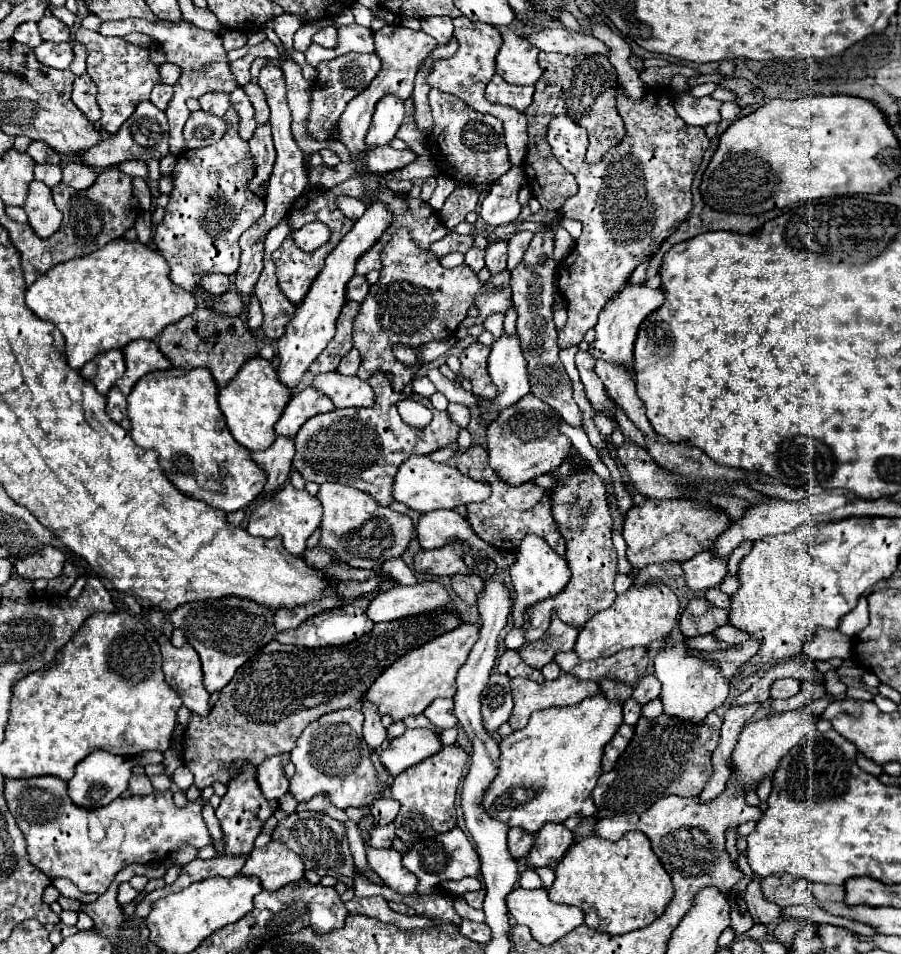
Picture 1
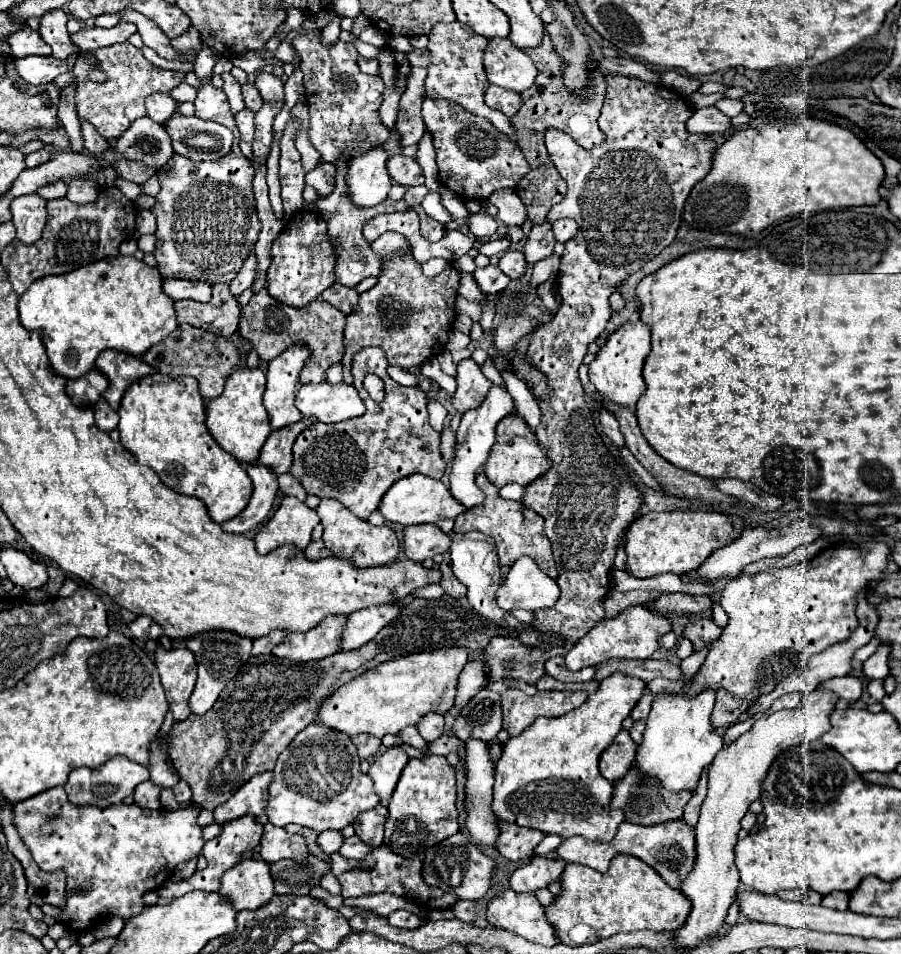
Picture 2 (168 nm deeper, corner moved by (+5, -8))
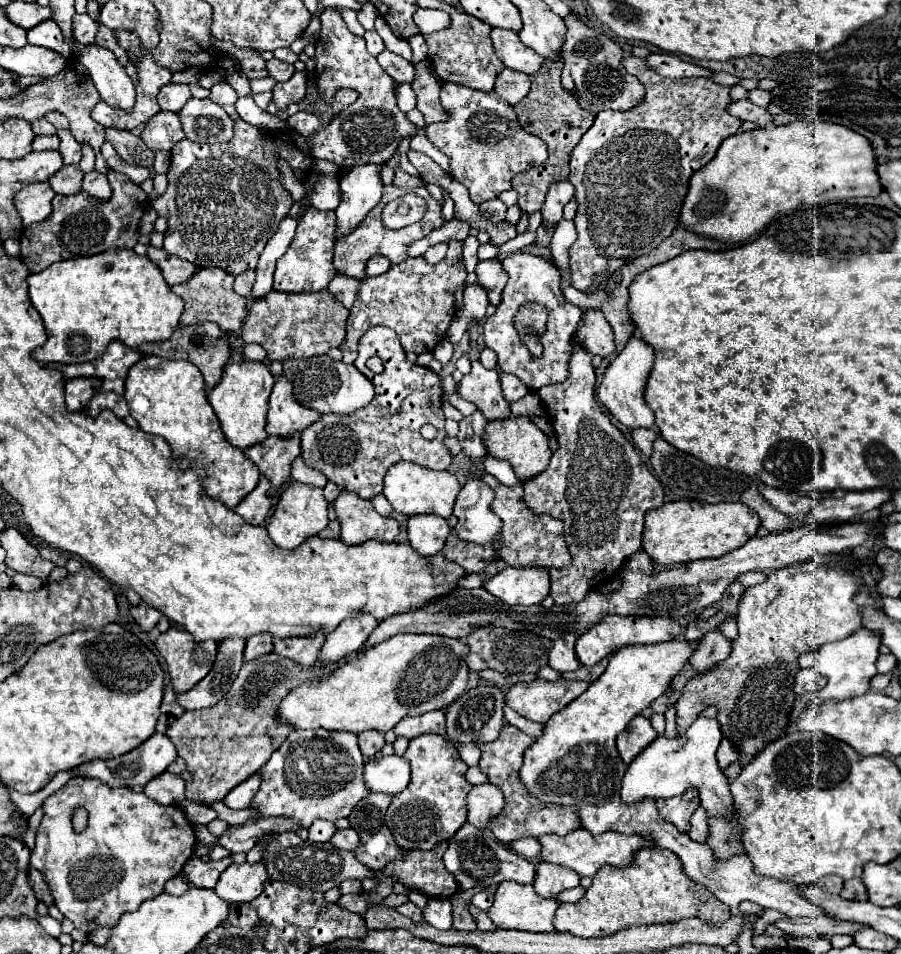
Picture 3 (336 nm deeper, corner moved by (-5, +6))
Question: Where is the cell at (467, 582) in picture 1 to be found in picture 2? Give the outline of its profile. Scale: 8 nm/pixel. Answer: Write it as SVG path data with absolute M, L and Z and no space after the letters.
M445 553L445 559L441 561L441 567L439 567L439 569L441 569L441 573L443 573L443 577L441 577L441 587L443 587L443 591L445 591L447 595L455 597L455 599L463 599L463 597L467 595L467 587L453 575L449 553Z

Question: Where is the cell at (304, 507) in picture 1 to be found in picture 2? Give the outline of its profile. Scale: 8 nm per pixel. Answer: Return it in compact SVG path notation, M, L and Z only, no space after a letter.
M285 497L275 515L263 523L253 539L257 553L265 555L285 543L305 551L311 541L311 531L317 523L319 515L313 509L309 509L297 497Z

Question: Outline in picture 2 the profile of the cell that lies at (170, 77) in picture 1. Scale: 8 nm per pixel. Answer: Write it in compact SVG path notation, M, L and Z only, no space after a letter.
M181 83L177 85L173 91L169 91L169 95L175 99L175 101L193 101L197 97L197 89L193 89L191 85L187 83Z

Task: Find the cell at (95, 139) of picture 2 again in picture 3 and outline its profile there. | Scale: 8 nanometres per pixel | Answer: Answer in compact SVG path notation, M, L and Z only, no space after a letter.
M105 129L107 141L113 145L113 149L119 153L123 161L129 165L139 167L151 167L153 165L153 151L141 141L141 137L133 135L131 131L117 131L117 129Z

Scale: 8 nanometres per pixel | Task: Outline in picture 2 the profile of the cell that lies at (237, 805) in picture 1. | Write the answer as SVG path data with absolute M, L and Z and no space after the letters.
M243 815L241 819L231 819L229 823L221 823L221 833L217 837L213 837L211 841L207 841L205 847L203 847L203 857L209 861L207 869L205 871L197 871L193 877L185 879L185 881L179 881L179 883L167 881L165 885L159 887L159 895L175 899L175 897L181 897L181 895L197 891L197 889L201 889L201 891L219 891L223 873L227 869L231 869L233 865L237 865L245 851L253 851L259 845L261 835L263 835L263 825L257 823L257 819L253 815Z

